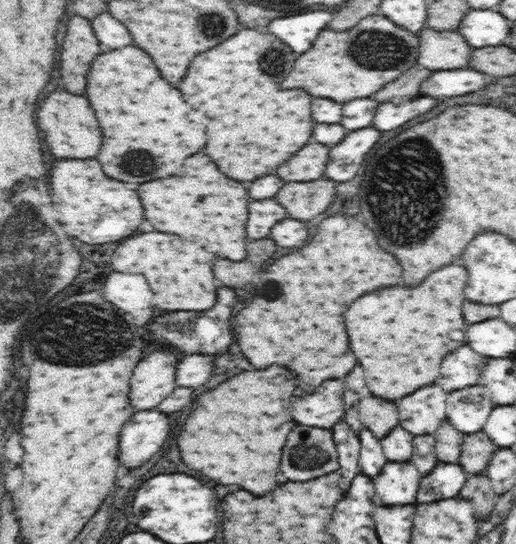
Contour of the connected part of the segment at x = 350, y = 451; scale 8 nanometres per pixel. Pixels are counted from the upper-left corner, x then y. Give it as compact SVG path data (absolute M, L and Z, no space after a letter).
M343 420L336 422L331 431L339 456L338 473L342 476L339 486L345 493L351 487L353 478L361 474L358 466L361 442L357 434Z

